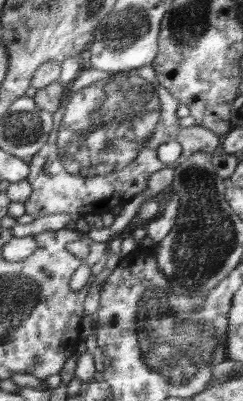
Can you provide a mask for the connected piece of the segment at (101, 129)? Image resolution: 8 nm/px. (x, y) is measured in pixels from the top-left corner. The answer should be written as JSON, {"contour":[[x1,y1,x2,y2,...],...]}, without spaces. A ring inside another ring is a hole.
{"contour":[[143,66,140,70,124,70,124,74,112,74,90,68,81,69,69,87,69,98,52,115,52,130,46,143,32,156,29,173,25,178,31,183,34,192,24,203,25,213,38,220,49,214,67,212,68,214,104,214,114,206,124,207,130,198,144,192,148,186,148,178,152,172,162,168,174,168,182,164,193,152,213,154,217,146,221,146,222,138,204,126,178,126,178,104,181,102,171,95,171,91,159,84,154,78,151,66],[175,140,182,147,181,158,172,163,163,163,157,157,161,144]]}

